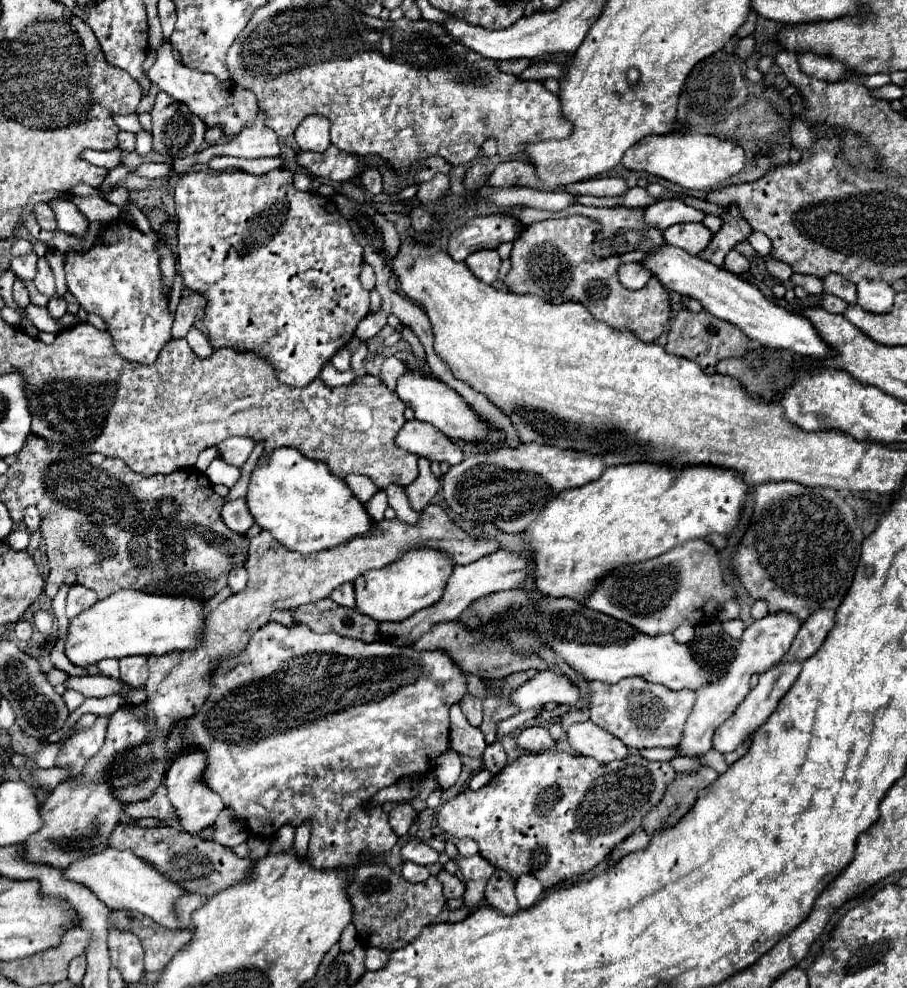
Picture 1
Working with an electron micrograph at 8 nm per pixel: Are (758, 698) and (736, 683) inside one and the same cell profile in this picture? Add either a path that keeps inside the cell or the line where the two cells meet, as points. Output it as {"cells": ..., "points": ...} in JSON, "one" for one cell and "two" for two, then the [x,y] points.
{"cells":"two","points":[[712,747],[715,731],[730,716],[734,715],[739,705],[750,693],[750,689]]}

